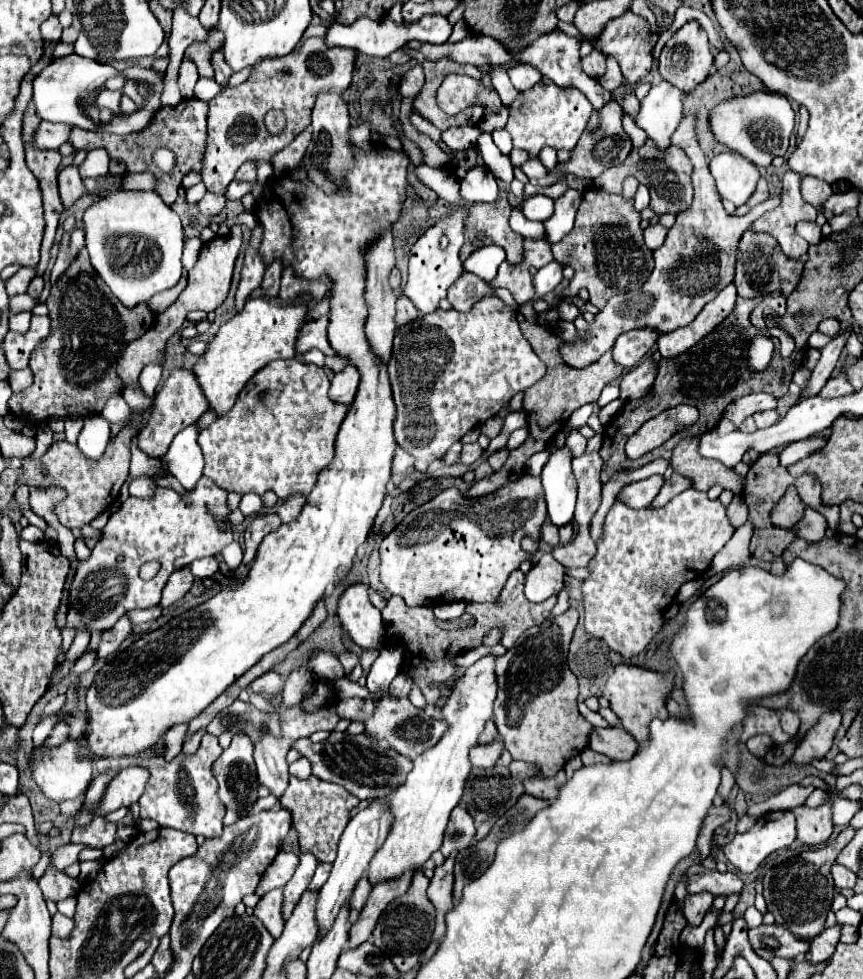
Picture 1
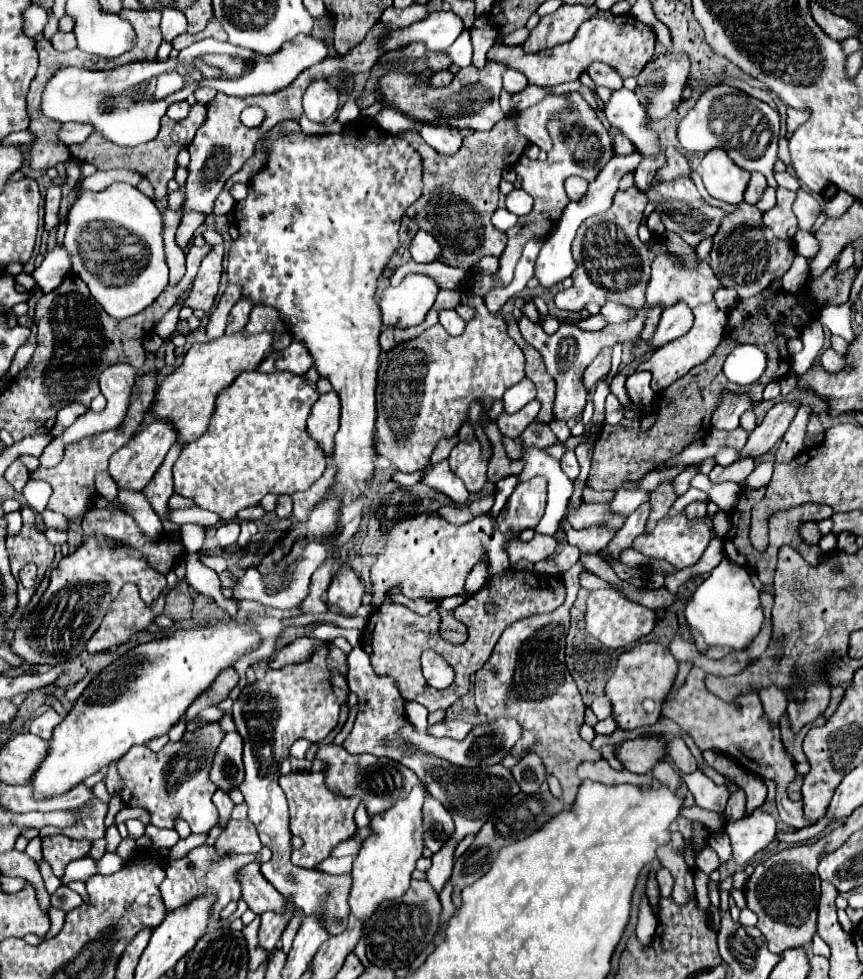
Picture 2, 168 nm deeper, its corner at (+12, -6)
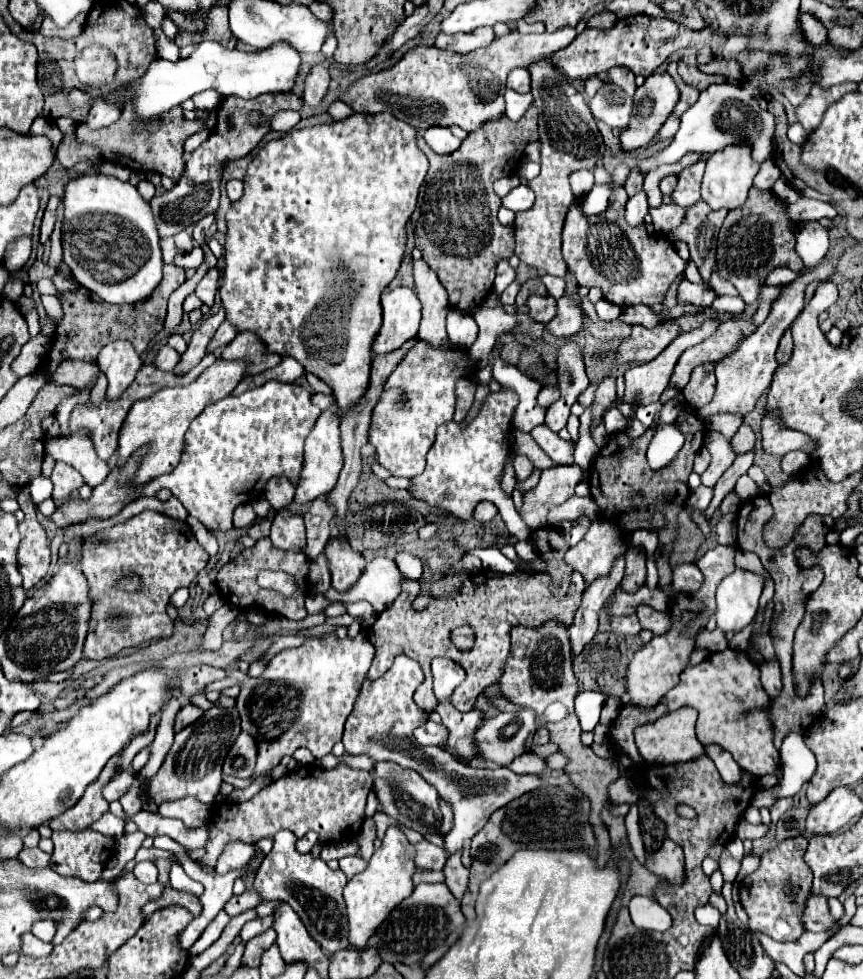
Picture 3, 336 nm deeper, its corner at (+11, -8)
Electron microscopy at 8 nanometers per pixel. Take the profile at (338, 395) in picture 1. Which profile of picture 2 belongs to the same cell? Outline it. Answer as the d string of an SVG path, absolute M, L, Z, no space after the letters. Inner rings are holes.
M336 392L322 394L310 410L308 434L316 440L324 456L332 456L334 452L334 434L338 432L338 420L340 420L340 398L336 396Z

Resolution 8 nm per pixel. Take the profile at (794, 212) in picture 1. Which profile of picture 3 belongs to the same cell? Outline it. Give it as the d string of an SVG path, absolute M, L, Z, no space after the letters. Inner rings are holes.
M799 198L793 204L785 206L785 214L789 214L793 224L805 224L811 220L821 220L821 218L833 218L837 216L837 210L821 200L809 200L809 198Z

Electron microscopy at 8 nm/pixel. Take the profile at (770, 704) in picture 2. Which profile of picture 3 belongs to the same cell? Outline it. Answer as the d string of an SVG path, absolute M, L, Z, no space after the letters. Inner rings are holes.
M763 662L761 664L761 684L765 686L765 692L771 700L775 700L781 694L781 670L779 662Z

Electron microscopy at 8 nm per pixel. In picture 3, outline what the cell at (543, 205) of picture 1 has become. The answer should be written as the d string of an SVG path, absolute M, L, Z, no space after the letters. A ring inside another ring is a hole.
M521 184L503 198L503 206L513 212L521 212L521 210L529 210L533 206L533 200L535 200L535 194L525 184Z

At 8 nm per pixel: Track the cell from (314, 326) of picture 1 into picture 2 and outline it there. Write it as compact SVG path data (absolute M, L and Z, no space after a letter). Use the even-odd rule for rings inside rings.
M292 342L288 348L280 350L280 352L270 352L256 370L258 372L288 370L288 372L296 372L302 376L302 374L306 374L306 370L310 366L314 366L314 360L308 354L308 350L304 348L304 344Z

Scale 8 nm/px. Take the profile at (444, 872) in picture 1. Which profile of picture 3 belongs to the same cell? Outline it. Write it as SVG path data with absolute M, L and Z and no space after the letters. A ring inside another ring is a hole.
M397 656L393 666L377 680L365 680L361 692L355 700L353 712L345 722L345 752L351 756L365 754L377 762L395 762L401 768L413 768L419 772L453 808L453 828L445 834L443 850L447 856L461 850L467 840L471 840L489 820L489 816L509 804L511 800L523 796L529 790L535 790L541 784L539 776L519 776L509 768L473 768L463 762L457 762L449 752L439 746L421 746L413 738L413 730L427 722L425 710L413 702L413 692L423 682L421 666L407 658Z

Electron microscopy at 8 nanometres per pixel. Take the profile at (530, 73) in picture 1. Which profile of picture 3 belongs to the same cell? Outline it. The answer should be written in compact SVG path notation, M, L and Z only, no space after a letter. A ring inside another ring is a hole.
M515 68L507 78L507 88L515 92L529 92L531 90L531 78L527 68Z

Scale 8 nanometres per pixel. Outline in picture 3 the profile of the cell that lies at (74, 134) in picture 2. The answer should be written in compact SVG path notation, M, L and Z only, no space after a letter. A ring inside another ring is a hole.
M95 102L85 118L85 126L91 128L91 130L99 130L99 128L105 128L113 122L117 122L119 118L119 112L113 104L107 104L107 102Z

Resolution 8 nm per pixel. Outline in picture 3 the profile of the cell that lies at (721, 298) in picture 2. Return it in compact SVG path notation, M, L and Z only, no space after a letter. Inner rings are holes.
M691 258L687 260L687 266L685 269L685 278L689 280L691 283L699 284L699 285L707 285L707 283L702 279L700 274L698 273L698 268Z

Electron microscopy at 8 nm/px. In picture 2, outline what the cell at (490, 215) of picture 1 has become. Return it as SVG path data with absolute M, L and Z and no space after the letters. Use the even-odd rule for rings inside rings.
M504 118L488 132L472 132L464 138L462 148L452 156L438 154L434 148L430 148L422 140L418 130L408 130L402 136L422 156L424 162L424 192L406 210L406 214L420 226L420 230L434 232L442 248L440 260L448 266L470 270L484 256L500 256L506 248L506 234L496 230L490 222L498 206L498 184L502 178L502 170L514 166L528 146L528 138L516 130L516 122L512 118ZM444 232L476 232L478 236L474 240L456 236L450 242L448 234Z

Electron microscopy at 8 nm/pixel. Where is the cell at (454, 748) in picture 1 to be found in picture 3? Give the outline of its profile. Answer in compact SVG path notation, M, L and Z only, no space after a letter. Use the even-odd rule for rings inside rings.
M399 826L387 828L387 834L381 842L381 846L373 852L367 868L359 874L355 874L345 890L345 902L347 902L347 914L349 914L349 942L357 948L363 948L369 940L369 936L381 926L381 922L391 914L391 910L405 900L413 892L413 874L415 874L415 846L409 844L403 830Z

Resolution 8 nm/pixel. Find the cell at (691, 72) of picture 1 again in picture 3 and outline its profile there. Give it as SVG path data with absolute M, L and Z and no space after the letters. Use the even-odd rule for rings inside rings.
M651 74L643 86L635 92L633 120L621 132L621 144L625 150L635 150L651 142L651 138L659 132L667 116L677 106L679 90L673 78L665 74Z

